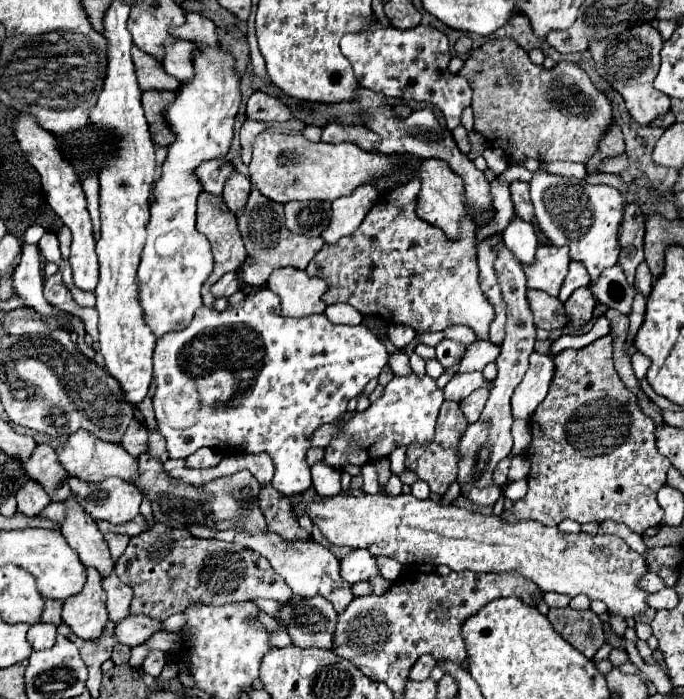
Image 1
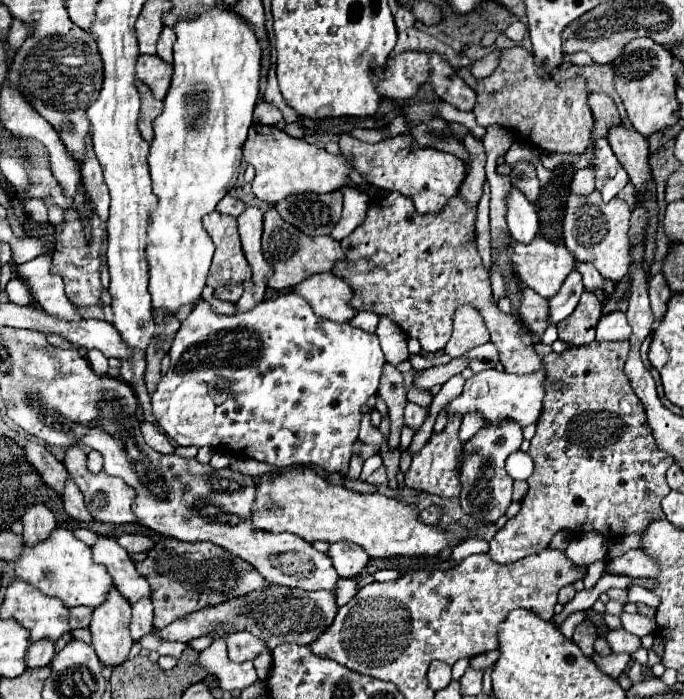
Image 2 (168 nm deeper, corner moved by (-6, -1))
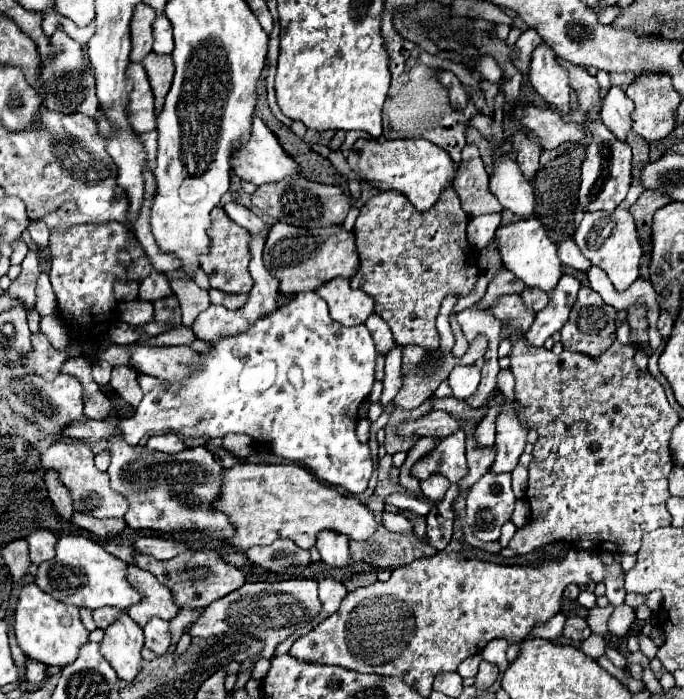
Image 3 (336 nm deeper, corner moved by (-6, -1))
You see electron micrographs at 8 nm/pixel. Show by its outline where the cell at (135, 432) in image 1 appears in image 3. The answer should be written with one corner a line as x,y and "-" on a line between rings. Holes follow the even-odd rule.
172,432
150,436
146,446
148,446
148,448
152,448
152,450
166,452
166,454
178,454
178,452
182,452
182,450
186,450
186,448
188,448
188,446
186,446
186,442
184,442
184,438
180,438
178,434
172,434

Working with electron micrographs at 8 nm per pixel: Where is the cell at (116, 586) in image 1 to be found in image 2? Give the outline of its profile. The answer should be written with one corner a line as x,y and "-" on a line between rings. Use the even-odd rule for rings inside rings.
142,598
140,602
132,604
132,618
130,618
130,634
132,640
138,640
152,630
152,602
148,598

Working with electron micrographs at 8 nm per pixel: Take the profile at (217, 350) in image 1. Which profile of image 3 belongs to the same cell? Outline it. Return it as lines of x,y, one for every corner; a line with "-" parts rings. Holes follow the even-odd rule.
302,292
298,294
288,306
282,306
278,308
276,312
268,314
268,318
260,318
248,332
240,334
240,336
228,336
228,338
220,338
220,342
212,344
214,352
210,354
202,354
204,358
204,366
200,366
198,370
194,370
182,384
168,384
170,388
166,390
164,386
158,386
154,388
150,394
146,394
140,402
140,406
136,408
136,414
130,418
120,418
120,420
94,420
94,418
82,418
78,422
72,422
70,426
66,426
62,430
62,436
64,438
70,438
70,440
84,440
84,442
100,442
100,440
106,440
106,438
112,438
112,436
124,436
126,442
132,442
132,446
136,446
140,442
142,436
146,434
156,434
156,432
180,432
182,436
212,436
212,438
224,438
226,434
230,432
236,432
236,434
248,434
250,438
254,440
262,440
276,456
282,456
286,460
292,460
292,462
304,462
320,482
326,482
330,486
342,486
346,492
350,494
362,494
368,486
368,480
376,468
374,460
372,460
372,454
370,454
370,446
368,444
362,444
358,442
356,438
356,416
358,416
358,408
360,404
364,402
364,398
370,394
370,388
374,384
374,364
376,364
376,348
374,348
374,342
372,342
372,336
368,332
366,326
352,326
352,328
346,328
338,322
334,322
328,314
328,304
316,294
316,292

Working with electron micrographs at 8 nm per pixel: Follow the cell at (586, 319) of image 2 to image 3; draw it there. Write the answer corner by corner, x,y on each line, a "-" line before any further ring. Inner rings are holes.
582,286
578,290
578,300
574,302
574,308
570,312
570,320
562,326
560,334
562,334
560,342
562,342
564,350
574,350
574,352
582,352
590,358
598,358
616,340
616,310
612,306
604,304
604,300
600,298
598,292
594,292
588,286

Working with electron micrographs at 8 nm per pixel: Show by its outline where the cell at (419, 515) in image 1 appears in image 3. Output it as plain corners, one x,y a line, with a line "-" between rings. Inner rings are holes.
236,462
232,468
222,470
220,502
212,508
224,512
236,534
230,540
240,552
246,548
272,544
276,538
288,538
296,546
310,550
316,544
320,530
336,530
352,540
368,540
376,530
372,512
356,498
336,492
336,488
322,484
310,470
296,464
250,464

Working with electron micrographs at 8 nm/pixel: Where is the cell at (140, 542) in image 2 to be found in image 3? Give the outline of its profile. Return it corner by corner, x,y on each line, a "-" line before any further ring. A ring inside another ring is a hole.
154,536
140,538
138,542
134,542
134,546
142,554
150,554
156,560
168,560
168,558
174,558
176,554
182,554
188,550
188,546
184,542
168,540
168,538
154,538

